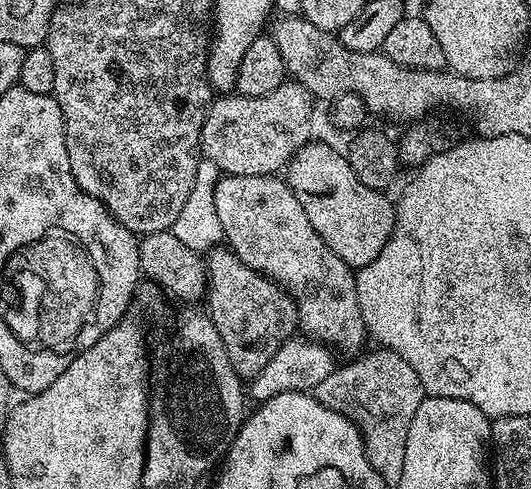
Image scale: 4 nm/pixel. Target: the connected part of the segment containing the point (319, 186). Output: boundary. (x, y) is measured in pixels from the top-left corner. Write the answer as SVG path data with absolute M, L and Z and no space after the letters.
M304 143L287 164L287 182L299 197L307 221L315 225L315 233L345 264L354 269L371 265L393 235L397 208L388 194L367 189L351 169L348 158L329 143Z

